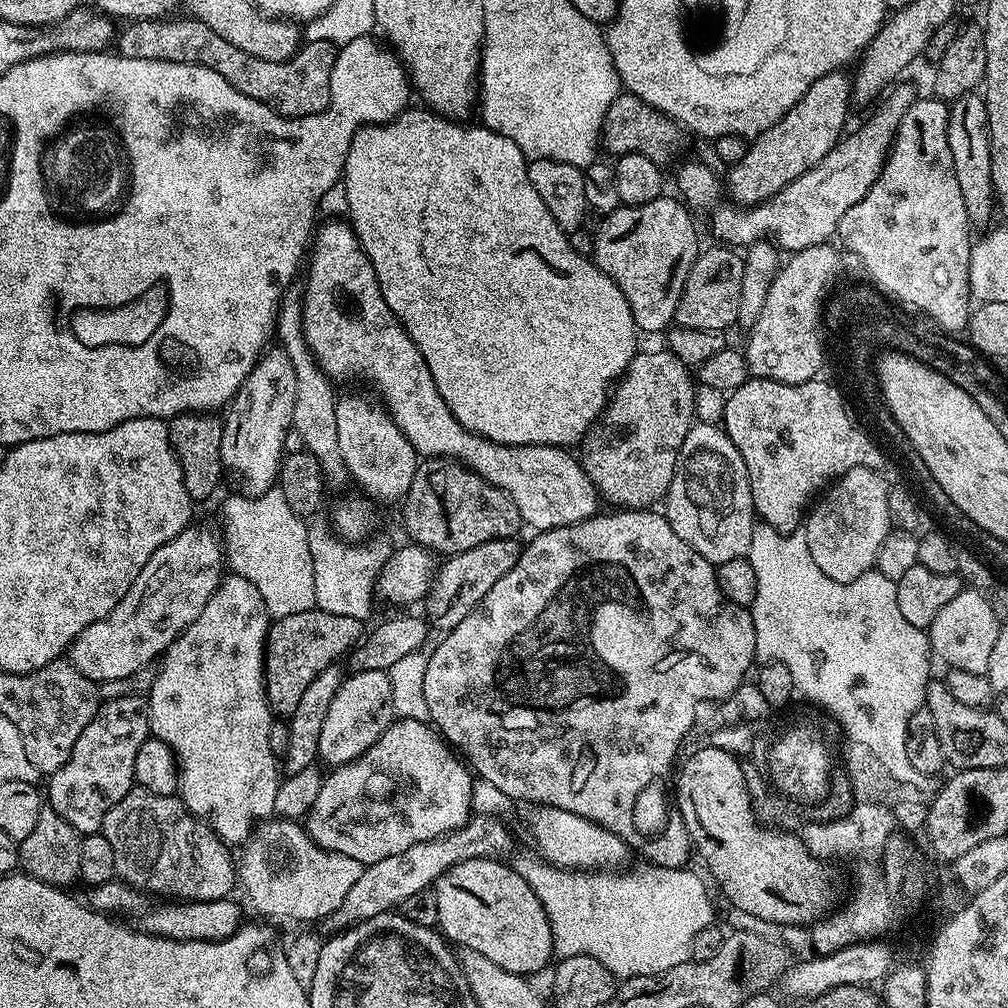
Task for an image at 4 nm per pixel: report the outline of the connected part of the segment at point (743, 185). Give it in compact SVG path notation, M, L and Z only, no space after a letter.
M837 70L818 78L781 120L749 143L744 157L727 169L726 196L731 203L751 206L771 200L778 190L826 158L829 150L842 139L844 123L848 120L852 81L844 74Z

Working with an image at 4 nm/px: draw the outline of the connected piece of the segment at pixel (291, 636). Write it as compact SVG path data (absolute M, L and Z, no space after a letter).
M313 610L289 617L273 619L268 626L268 638L264 642L264 689L268 706L280 718L291 717L306 686L322 674L340 655L351 653L354 645L361 639L361 621Z

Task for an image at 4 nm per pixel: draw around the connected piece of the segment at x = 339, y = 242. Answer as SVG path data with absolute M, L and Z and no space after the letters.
M340 218L329 220L332 220L329 224L321 223L315 229L314 239L310 244L310 259L307 261L308 285L303 285L302 288L304 337L316 356L318 366L329 380L339 382L352 380L357 376L358 379L373 384L377 392L375 395L382 401L388 415L392 417L398 430L406 434L410 446L414 446L421 457L455 460L471 472L478 473L486 482L498 486L510 497L514 506L518 506L521 521L527 527L529 524L532 530L545 532L597 515L601 511L602 497L584 472L579 459L573 453L571 456L567 447L555 444L495 444L486 438L475 436L457 422L450 414L450 408L442 402L442 396L434 386L434 378L430 378L430 370L418 346L414 346L410 334L404 329L394 310L386 306L386 298L382 298L380 283L374 274L374 266L362 250L360 239L356 237L351 223Z

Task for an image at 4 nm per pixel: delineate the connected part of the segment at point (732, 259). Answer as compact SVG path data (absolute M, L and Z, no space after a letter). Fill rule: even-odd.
M715 246L708 248L697 255L696 260L690 266L690 274L686 274L686 282L682 286L682 294L678 298L675 323L682 328L690 330L706 330L707 332L727 333L731 324L737 323L736 315L742 298L742 274L744 273L744 261L739 251L728 246Z

